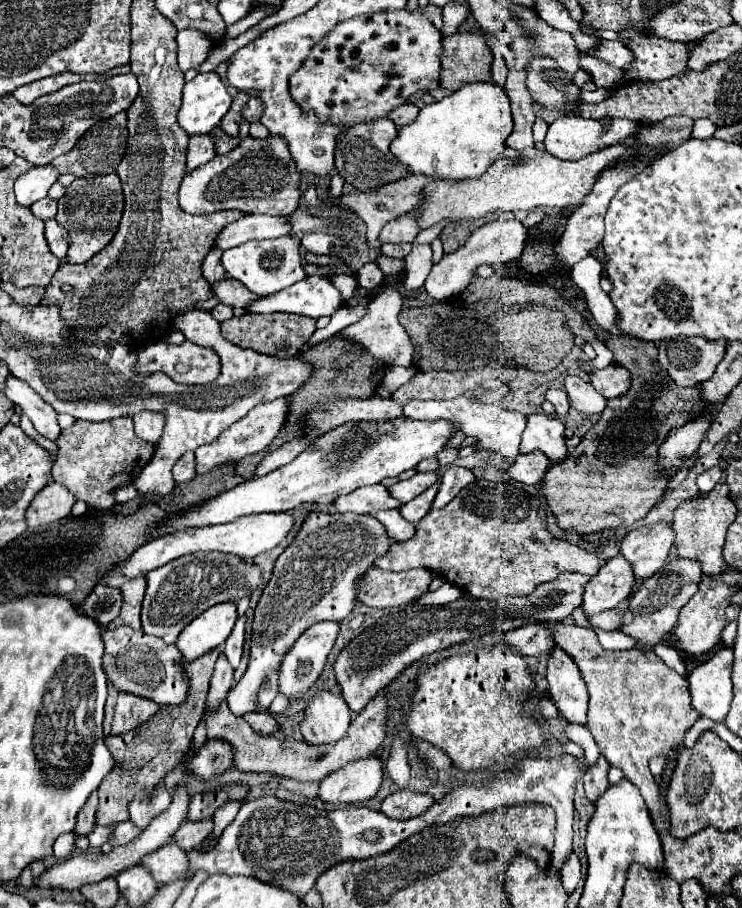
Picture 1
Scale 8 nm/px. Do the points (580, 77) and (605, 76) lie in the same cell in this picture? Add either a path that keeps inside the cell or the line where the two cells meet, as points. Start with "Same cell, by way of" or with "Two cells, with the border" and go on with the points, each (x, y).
Two cells, with the border (580, 68), (585, 69), (585, 71), (591, 72), (591, 75), (593, 76), (593, 79), (595, 80), (595, 83), (597, 84), (598, 88)

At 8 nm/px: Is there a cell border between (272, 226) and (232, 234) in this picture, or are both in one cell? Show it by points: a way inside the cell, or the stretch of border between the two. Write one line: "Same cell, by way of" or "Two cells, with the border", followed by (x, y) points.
Same cell, by way of (251, 221)

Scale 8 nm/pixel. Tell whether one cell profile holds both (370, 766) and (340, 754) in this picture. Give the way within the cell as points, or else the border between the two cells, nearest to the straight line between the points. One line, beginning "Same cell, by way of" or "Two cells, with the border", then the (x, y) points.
Two cells, with the border (320, 782), (327, 775), (344, 767), (347, 763), (373, 754)

